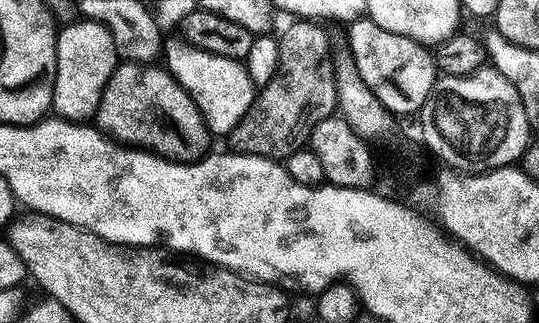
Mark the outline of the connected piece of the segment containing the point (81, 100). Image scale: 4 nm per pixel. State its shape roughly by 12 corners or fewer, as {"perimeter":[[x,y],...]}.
{"perimeter":[[102,23],[58,32],[53,114],[93,120],[120,56]]}

